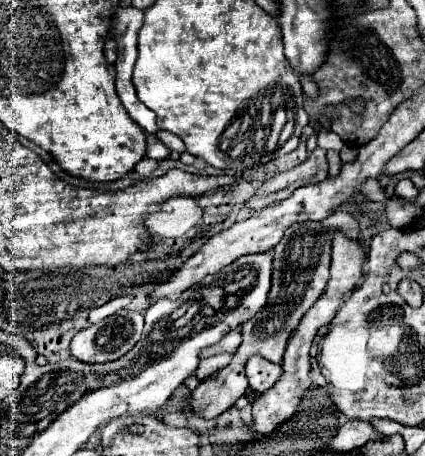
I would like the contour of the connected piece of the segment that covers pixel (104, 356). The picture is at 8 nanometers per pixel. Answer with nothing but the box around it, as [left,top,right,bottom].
[71,310,143,364]

